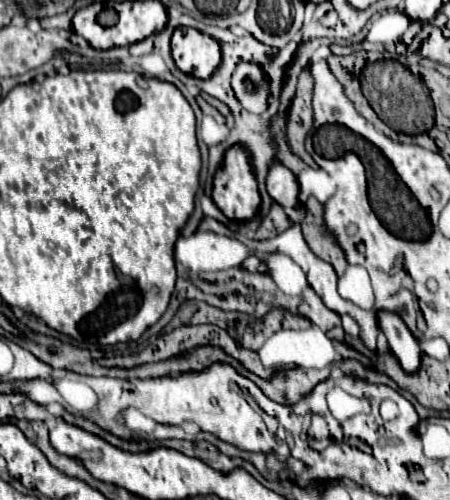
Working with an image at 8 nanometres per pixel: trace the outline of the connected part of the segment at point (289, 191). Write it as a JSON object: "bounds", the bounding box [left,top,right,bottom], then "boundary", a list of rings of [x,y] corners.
{"bounds":[266,162,298,208],"boundary":[[[274,162],[274,166],[270,166],[270,174],[266,176],[266,190],[270,194],[270,198],[274,202],[278,202],[284,208],[294,208],[298,206],[298,182],[294,178],[294,174]]]}

